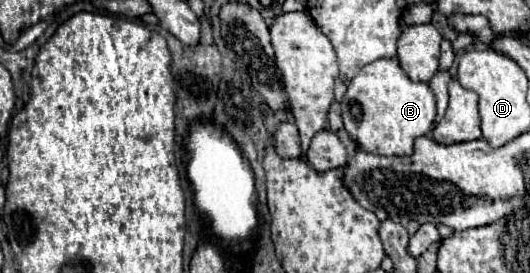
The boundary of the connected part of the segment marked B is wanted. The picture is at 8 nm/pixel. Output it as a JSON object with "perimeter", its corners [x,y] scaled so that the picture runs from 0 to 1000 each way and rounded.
{"perimeter":[[[719,212],[685,242],[658,300],[643,410],[651,476],[685,549],[723,571],[772,571],[779,557],[779,513],[813,476],[821,344],[806,300],[779,300],[749,212]]]}

